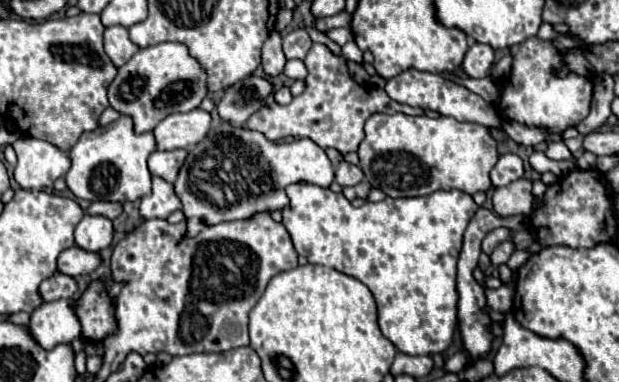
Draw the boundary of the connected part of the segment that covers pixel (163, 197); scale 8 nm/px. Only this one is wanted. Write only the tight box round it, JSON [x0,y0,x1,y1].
[139,177,181,219]

